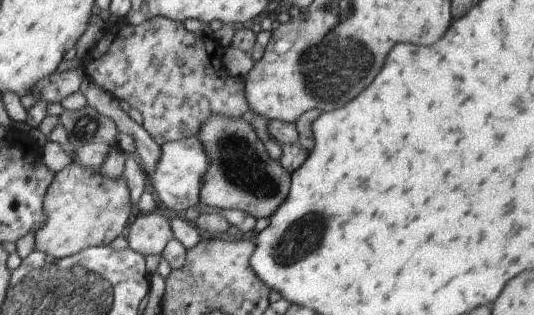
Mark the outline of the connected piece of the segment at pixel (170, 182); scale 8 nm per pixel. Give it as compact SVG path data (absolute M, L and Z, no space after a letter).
M197 136L165 143L160 149L162 153L151 175L153 179L149 182L150 188L167 208L183 215L187 208L200 202L200 190L210 159Z

